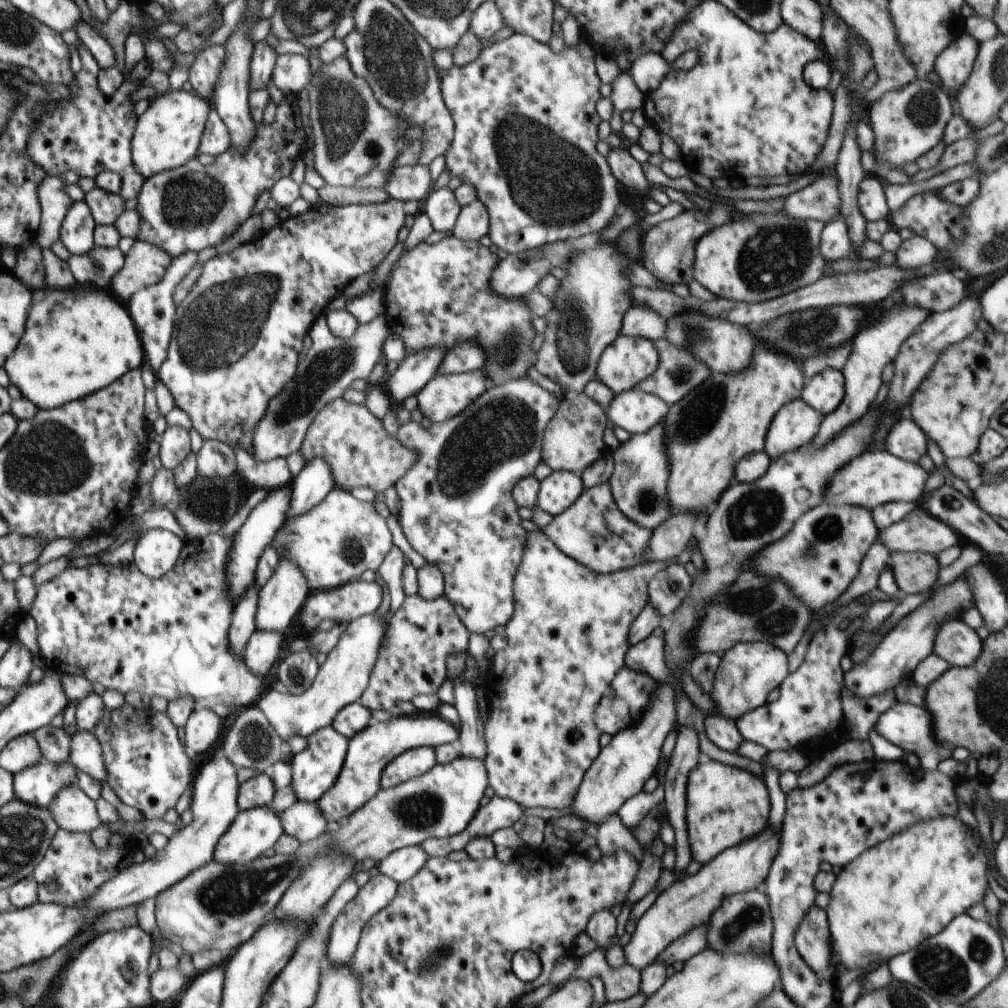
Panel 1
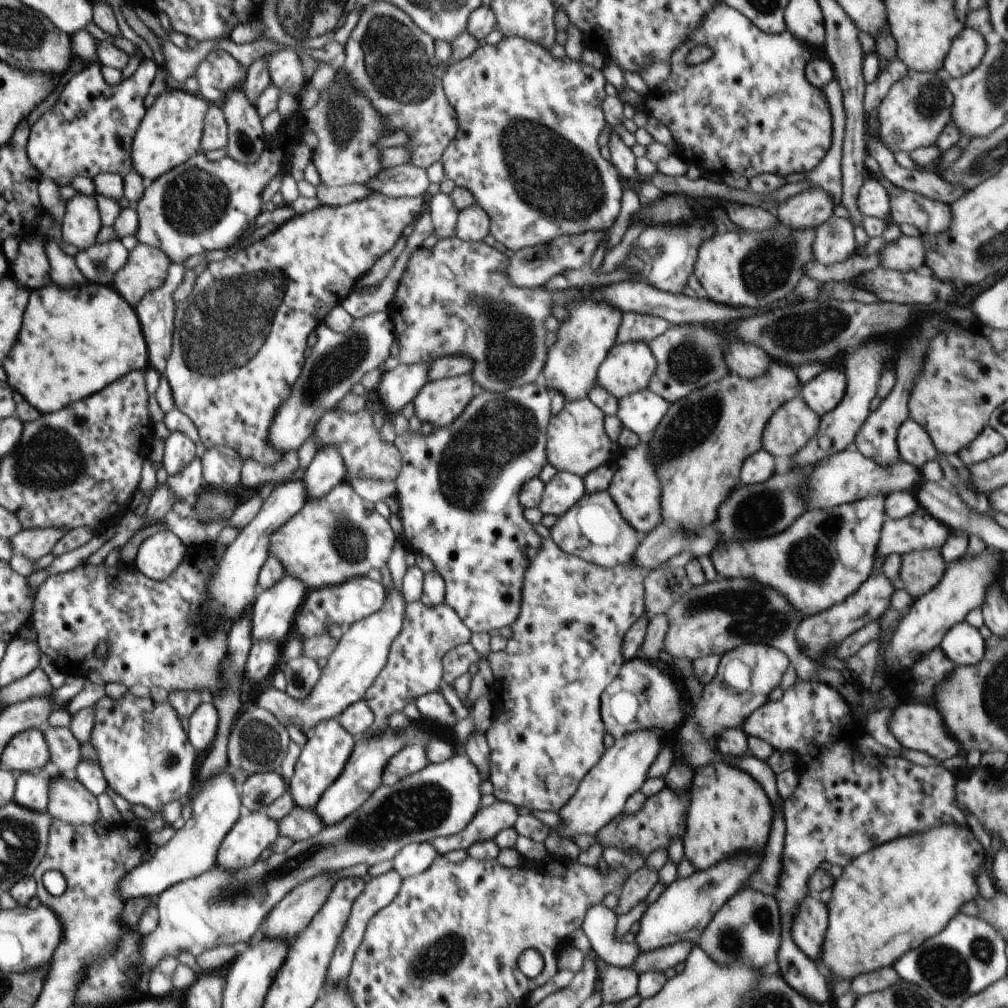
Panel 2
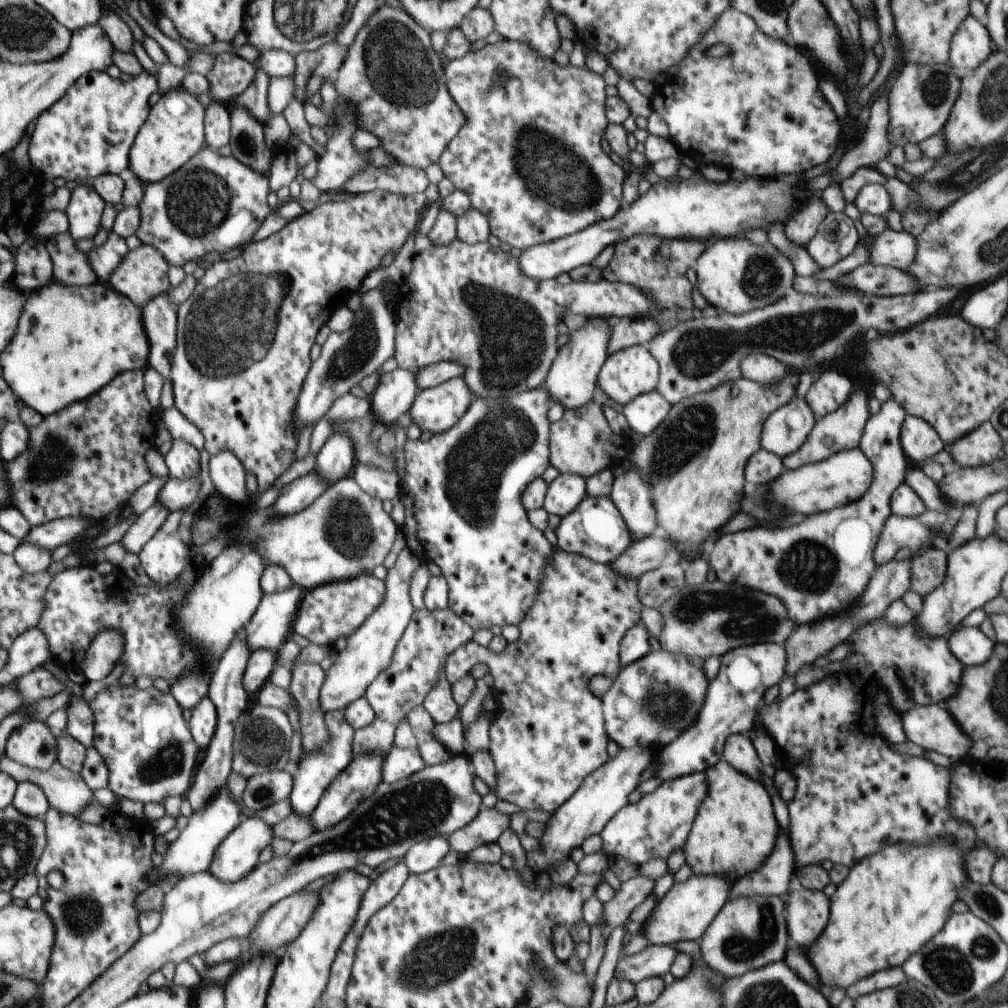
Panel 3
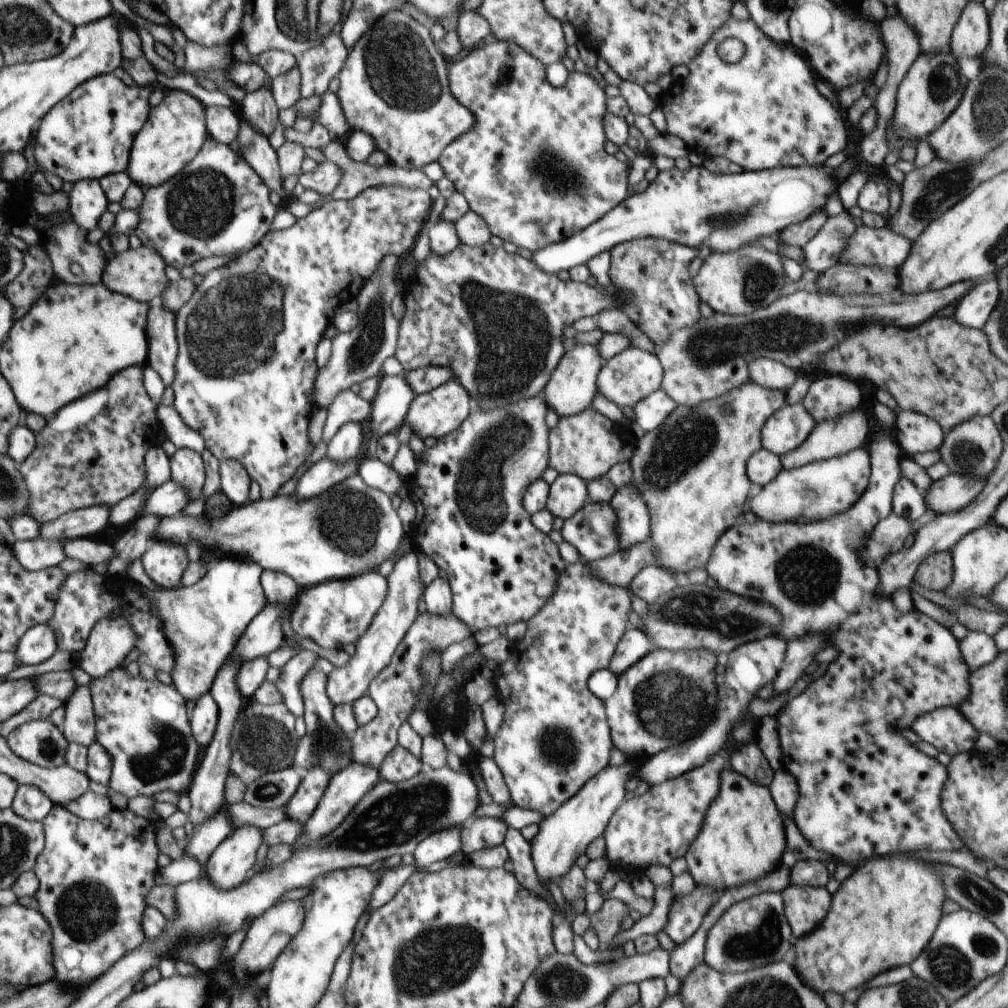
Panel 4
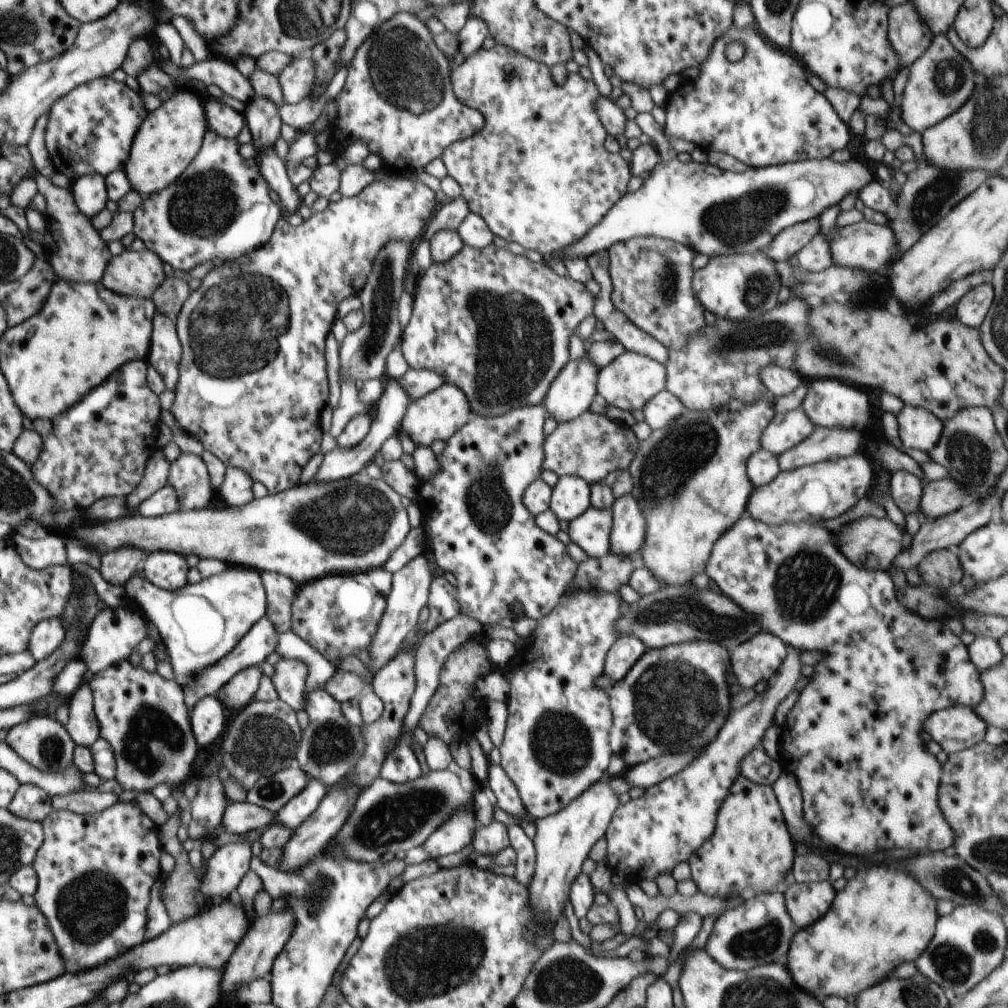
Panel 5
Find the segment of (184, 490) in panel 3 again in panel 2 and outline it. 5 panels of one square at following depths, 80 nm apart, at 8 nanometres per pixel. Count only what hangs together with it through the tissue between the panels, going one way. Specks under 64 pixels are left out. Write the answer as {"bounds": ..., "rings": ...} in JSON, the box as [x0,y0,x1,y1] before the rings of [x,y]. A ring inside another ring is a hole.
{"bounds":[166,457,204,502],"rings":[[[196,457],[180,473],[169,476],[166,484],[173,492],[176,500],[192,502],[194,499],[201,497],[200,492],[203,489],[204,482],[201,458]]]}

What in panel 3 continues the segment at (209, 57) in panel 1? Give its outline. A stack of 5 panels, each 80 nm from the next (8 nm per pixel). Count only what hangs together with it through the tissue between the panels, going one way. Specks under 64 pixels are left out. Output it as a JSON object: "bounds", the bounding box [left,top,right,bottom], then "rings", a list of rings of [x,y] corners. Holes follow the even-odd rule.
{"bounds":[206,53,257,103],"rings":[[[220,53],[206,77],[216,102],[223,103],[241,95],[254,82],[257,65],[234,53]]]}

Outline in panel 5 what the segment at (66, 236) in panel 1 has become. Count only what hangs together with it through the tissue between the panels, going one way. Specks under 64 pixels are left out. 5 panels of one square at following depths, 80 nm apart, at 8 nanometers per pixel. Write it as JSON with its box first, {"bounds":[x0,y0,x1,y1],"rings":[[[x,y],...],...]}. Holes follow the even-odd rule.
{"bounds":[72,173,108,219],"rings":[[[100,173],[83,174],[76,181],[72,181],[72,187],[78,208],[91,219],[98,211],[101,211],[108,202],[105,176]]]}

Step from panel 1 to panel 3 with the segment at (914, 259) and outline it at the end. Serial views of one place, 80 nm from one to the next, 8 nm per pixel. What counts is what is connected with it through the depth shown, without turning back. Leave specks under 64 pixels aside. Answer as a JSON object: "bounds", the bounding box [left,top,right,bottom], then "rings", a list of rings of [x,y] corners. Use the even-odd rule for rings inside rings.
{"bounds":[868,228,917,271],"rings":[[[890,228],[884,230],[880,234],[871,238],[871,243],[868,247],[869,256],[868,259],[875,265],[884,265],[906,271],[912,264],[913,258],[916,256],[917,251],[917,237],[913,237],[908,232],[902,230],[896,232]]]}

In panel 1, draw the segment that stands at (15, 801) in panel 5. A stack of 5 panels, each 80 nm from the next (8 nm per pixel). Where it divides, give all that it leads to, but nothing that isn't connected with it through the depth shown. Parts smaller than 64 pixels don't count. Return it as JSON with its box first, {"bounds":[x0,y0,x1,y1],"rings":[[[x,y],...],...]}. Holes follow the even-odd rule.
{"bounds":[13,758,77,809],"rings":[[[42,758],[34,766],[13,774],[15,799],[48,809],[62,787],[76,783],[76,772],[77,769],[70,762],[57,765]]]}

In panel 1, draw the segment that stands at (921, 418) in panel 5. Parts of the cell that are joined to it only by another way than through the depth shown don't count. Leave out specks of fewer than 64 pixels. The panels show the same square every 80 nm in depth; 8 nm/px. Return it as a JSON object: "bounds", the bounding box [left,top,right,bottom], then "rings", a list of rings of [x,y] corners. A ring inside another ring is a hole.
{"bounds":[885,420,928,463],"rings":[[[900,420],[890,430],[885,450],[898,458],[918,463],[927,454],[928,441],[926,433],[912,420]]]}

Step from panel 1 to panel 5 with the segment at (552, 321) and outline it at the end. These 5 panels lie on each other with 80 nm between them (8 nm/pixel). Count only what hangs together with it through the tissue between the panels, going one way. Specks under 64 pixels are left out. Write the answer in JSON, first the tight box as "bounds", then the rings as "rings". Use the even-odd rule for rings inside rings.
{"bounds":[542,352,598,425],"rings":[[[587,352],[580,360],[570,360],[552,381],[542,402],[548,416],[559,425],[588,411],[598,396],[598,373]]]}

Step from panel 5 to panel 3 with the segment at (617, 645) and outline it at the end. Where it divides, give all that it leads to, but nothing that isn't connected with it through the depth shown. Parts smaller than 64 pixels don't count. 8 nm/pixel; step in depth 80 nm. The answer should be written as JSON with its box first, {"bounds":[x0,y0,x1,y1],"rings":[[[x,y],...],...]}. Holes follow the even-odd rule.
{"bounds":[619,623,654,668],"rings":[[[641,623],[626,631],[619,644],[620,668],[636,662],[654,649],[649,633]]]}

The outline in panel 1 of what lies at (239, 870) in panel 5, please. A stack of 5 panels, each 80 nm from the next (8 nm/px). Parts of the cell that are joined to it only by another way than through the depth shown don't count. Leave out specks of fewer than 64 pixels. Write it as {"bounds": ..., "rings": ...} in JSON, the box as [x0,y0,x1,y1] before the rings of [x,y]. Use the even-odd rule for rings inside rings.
{"bounds":[213,806,283,865],"rings":[[[268,806],[254,807],[240,811],[232,821],[230,828],[220,837],[216,845],[213,860],[223,865],[237,865],[252,862],[262,857],[282,836],[283,826],[280,817]]]}

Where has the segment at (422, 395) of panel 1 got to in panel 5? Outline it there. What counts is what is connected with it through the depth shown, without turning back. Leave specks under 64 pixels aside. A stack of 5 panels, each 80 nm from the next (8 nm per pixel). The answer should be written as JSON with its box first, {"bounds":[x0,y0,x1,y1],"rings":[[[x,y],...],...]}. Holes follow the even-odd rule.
{"bounds":[401,383,472,447],"rings":[[[442,383],[422,398],[411,400],[401,422],[401,434],[408,435],[416,446],[430,447],[436,440],[447,441],[470,419],[472,410],[467,396],[457,386]]]}

